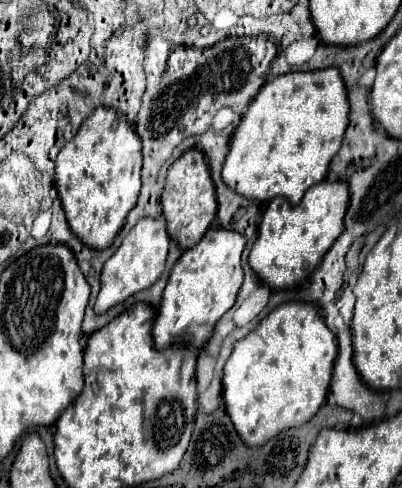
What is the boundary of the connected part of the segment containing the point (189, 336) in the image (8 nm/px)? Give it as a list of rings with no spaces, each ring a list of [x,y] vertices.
[[[210,229],[192,249],[186,249],[170,271],[168,285],[164,289],[158,317],[154,321],[154,345],[164,349],[168,345],[192,343],[198,349],[210,339],[216,321],[234,305],[238,289],[242,285],[240,257],[246,245],[246,237],[228,229]]]

